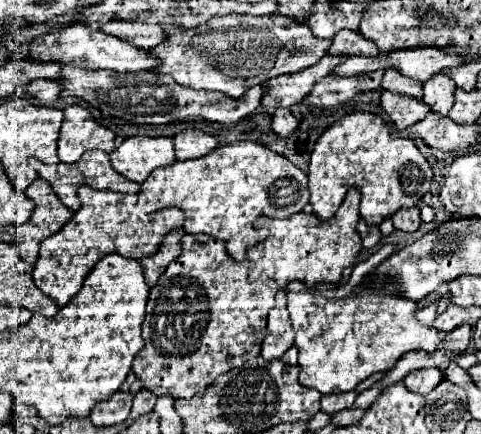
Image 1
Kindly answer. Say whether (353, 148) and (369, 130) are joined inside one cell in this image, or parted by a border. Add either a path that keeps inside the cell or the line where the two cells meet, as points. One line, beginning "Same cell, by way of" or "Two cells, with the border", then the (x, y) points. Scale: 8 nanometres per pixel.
Same cell, by way of (360, 139)

